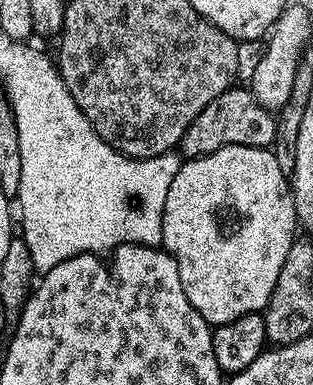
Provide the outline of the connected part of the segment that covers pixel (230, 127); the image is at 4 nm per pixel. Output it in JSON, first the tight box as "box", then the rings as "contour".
{"box":[178,86,277,157],"contour":[[[233,86],[218,94],[218,98],[214,98],[214,102],[210,102],[210,106],[206,106],[206,110],[202,110],[202,114],[198,114],[190,126],[186,126],[186,134],[182,134],[178,145],[185,157],[209,156],[226,146],[271,149],[277,143],[273,109],[262,106],[262,102],[258,102],[247,87],[240,87],[244,86]]]}

